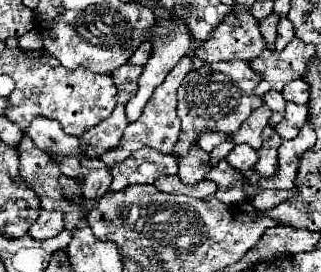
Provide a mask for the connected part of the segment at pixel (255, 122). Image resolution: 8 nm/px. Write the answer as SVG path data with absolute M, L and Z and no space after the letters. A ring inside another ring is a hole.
M266 105L252 111L252 115L246 119L246 123L232 135L232 141L234 143L246 143L254 149L260 149L260 145L262 145L260 135L262 135L262 129L268 125L268 117L270 117L270 111Z

